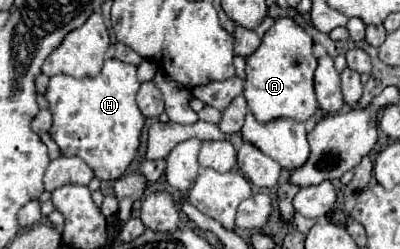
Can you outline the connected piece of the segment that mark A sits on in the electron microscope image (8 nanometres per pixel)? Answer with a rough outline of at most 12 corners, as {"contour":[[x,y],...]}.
{"contour":[[278,18],[246,58],[258,122],[316,114],[314,40]]}

